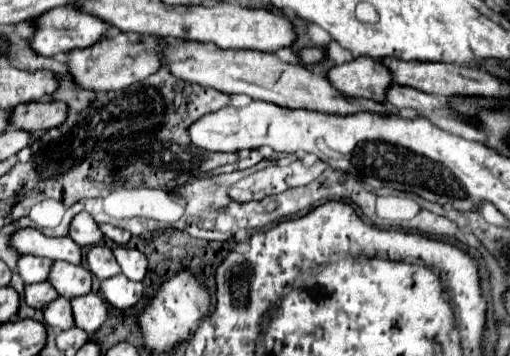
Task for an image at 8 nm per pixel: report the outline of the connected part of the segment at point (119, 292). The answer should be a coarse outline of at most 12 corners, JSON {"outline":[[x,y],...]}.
{"outline":[[117,274],[101,282],[111,306],[129,308],[143,296],[143,284]]}

